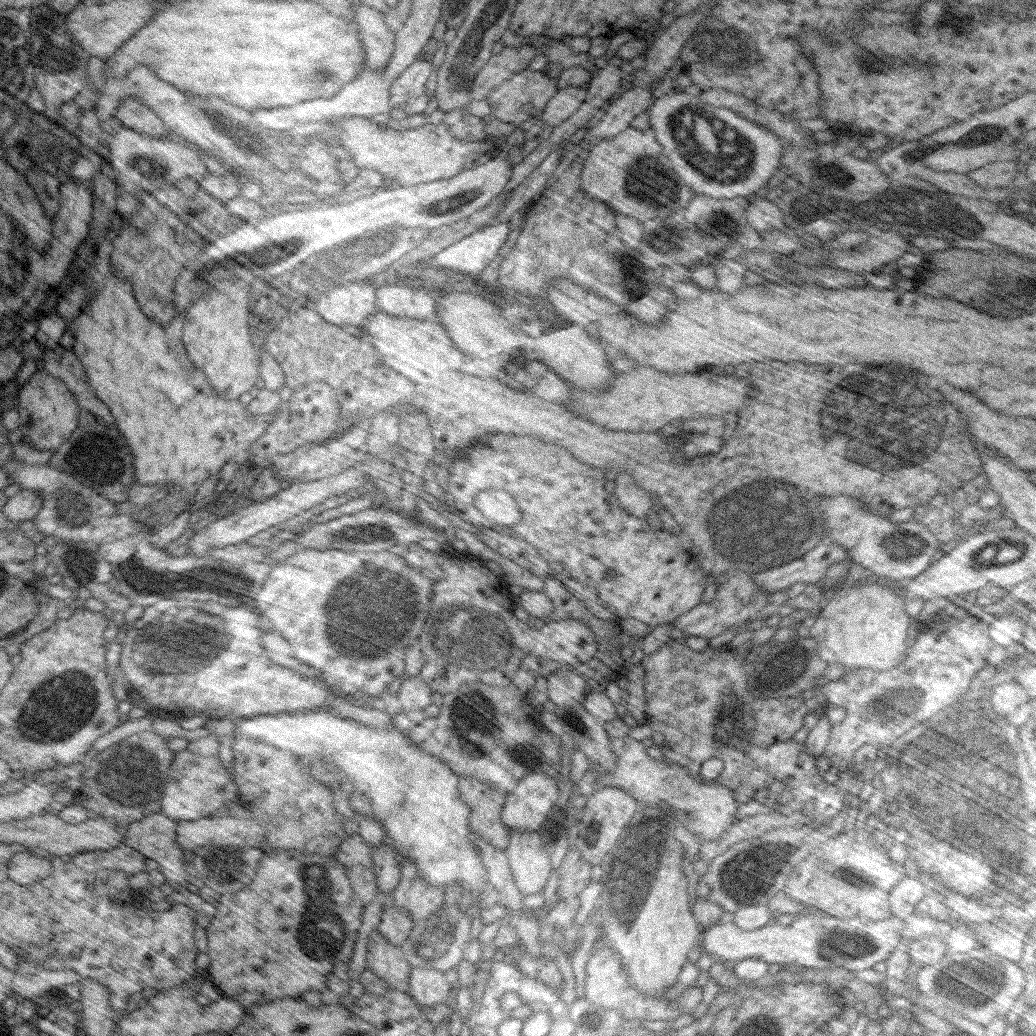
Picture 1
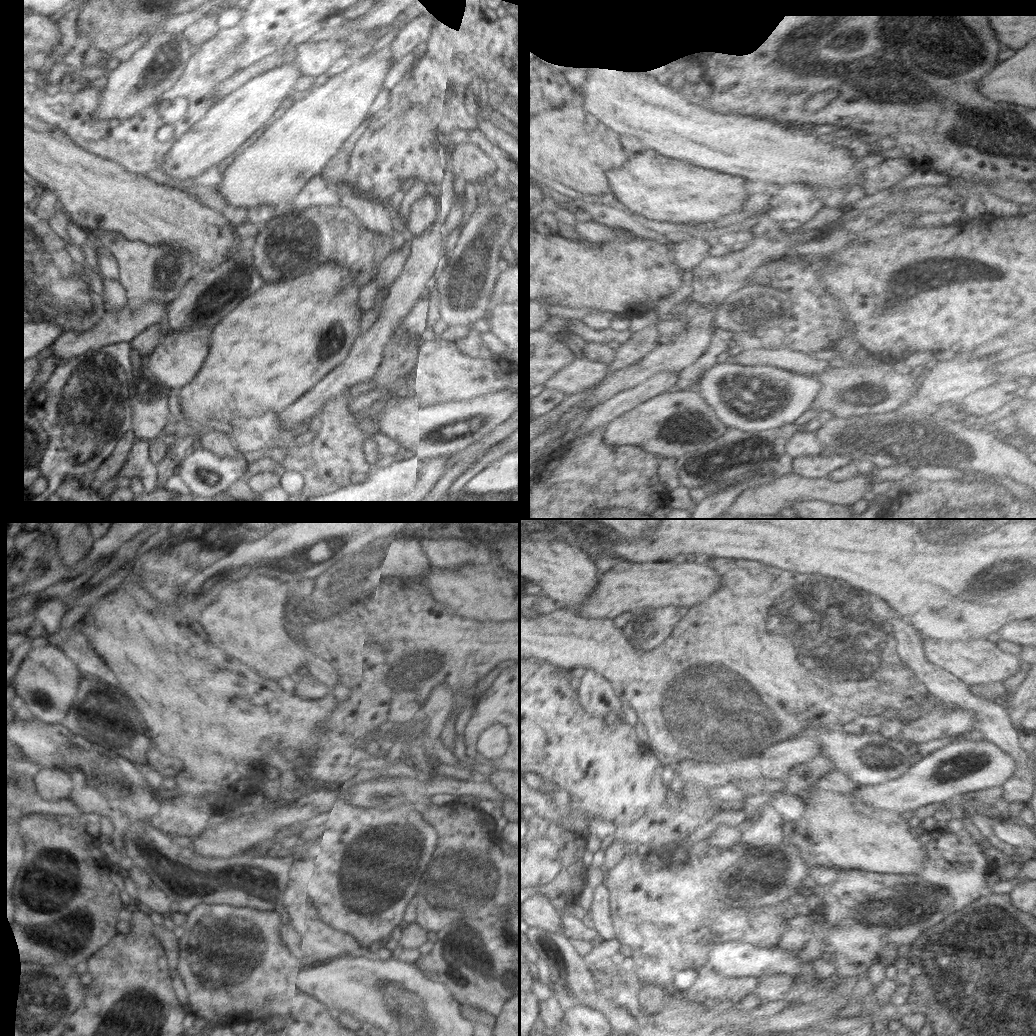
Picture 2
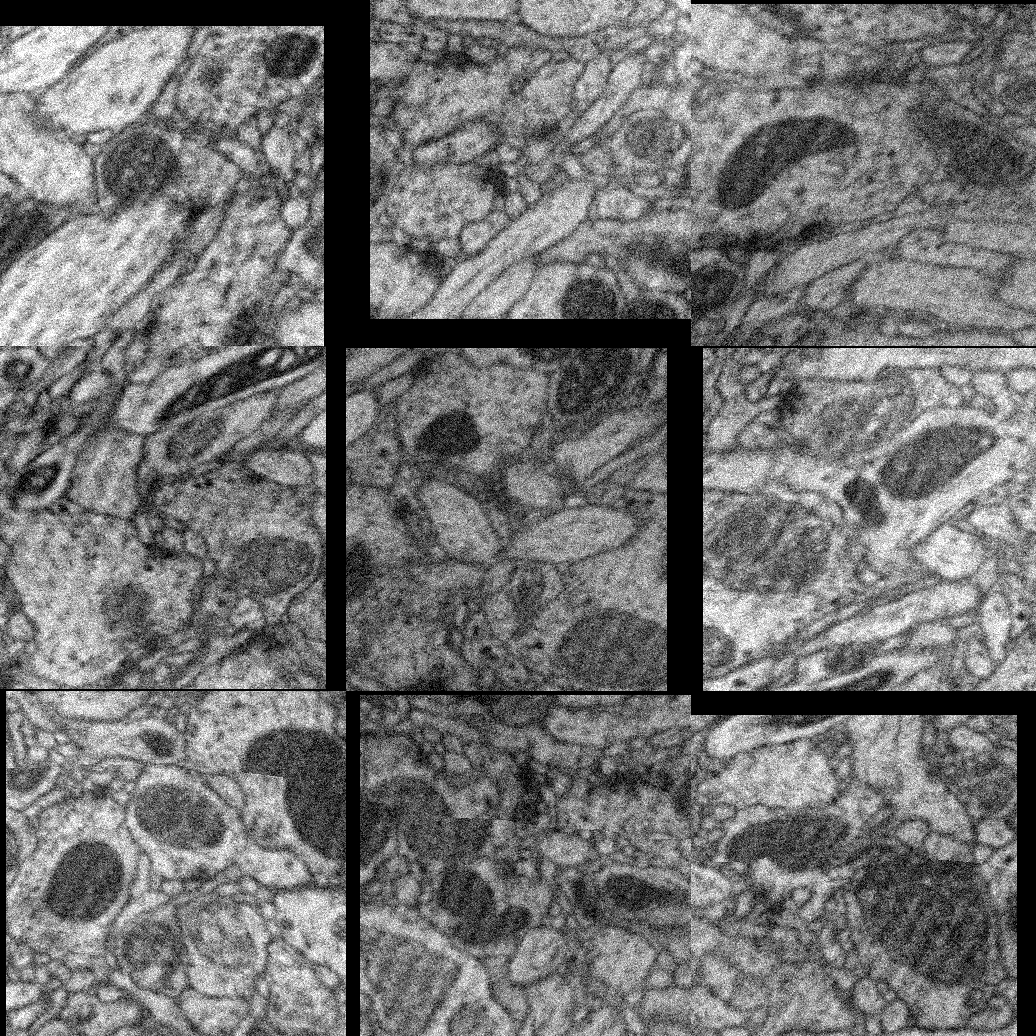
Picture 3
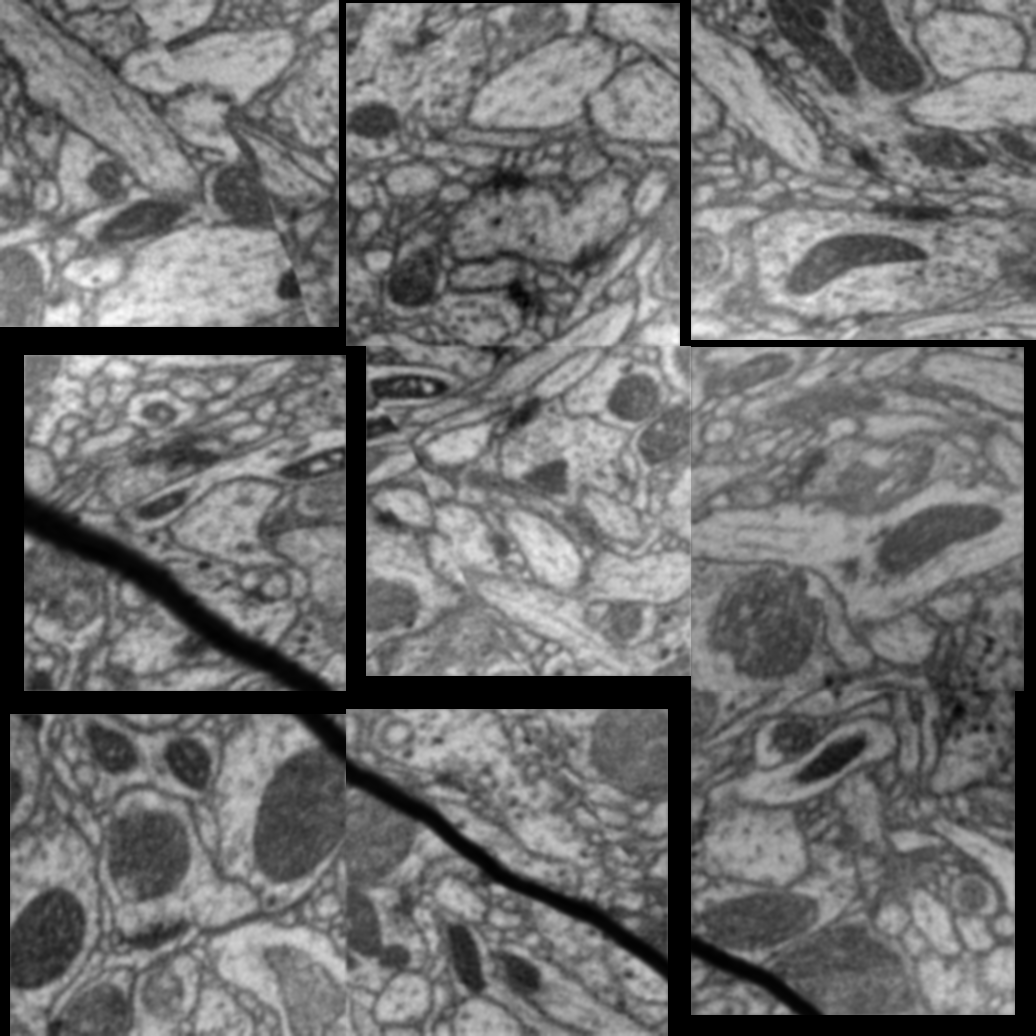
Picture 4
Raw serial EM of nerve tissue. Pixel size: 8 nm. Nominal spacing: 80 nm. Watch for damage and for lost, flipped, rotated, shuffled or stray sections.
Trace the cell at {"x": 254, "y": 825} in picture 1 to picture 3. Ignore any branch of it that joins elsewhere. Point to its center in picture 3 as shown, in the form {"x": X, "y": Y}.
{"x": 210, "y": 1017}

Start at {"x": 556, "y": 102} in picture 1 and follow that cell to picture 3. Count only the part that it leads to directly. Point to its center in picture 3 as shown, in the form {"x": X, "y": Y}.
{"x": 475, "y": 237}

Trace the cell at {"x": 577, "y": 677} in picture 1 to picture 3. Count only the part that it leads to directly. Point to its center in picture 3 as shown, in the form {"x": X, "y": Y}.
{"x": 565, "y": 851}

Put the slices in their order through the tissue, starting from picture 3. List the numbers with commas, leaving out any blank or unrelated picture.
3, 4, 2, 1

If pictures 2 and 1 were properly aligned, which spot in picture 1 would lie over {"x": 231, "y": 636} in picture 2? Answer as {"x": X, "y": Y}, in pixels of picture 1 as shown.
{"x": 209, "y": 351}

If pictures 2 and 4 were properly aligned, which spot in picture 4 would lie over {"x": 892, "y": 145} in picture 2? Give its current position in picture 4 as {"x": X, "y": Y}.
{"x": 837, "y": 136}

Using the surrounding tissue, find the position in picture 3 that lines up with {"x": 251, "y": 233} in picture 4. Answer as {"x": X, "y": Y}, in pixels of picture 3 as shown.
{"x": 137, "y": 204}

